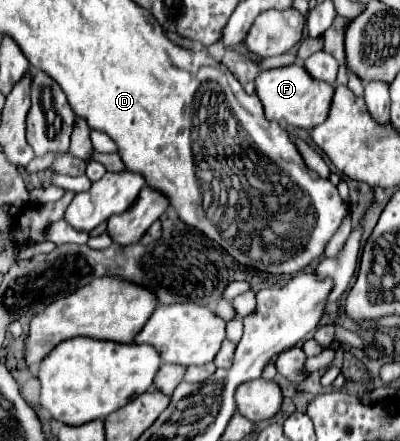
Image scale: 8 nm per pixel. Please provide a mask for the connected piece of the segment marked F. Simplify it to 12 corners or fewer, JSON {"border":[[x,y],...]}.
{"border":[[300,64],[264,70],[256,94],[266,118],[312,130],[334,86]]}

